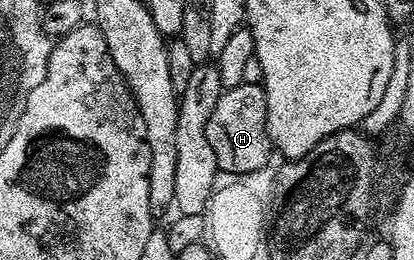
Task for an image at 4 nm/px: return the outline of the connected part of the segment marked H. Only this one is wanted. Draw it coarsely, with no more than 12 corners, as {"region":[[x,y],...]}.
{"region":[[262,84],[224,88],[207,126],[220,173],[273,156]]}

